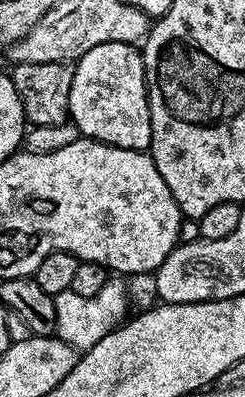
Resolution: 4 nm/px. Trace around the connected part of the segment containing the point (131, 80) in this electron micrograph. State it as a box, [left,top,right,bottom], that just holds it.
[69,43,150,152]

